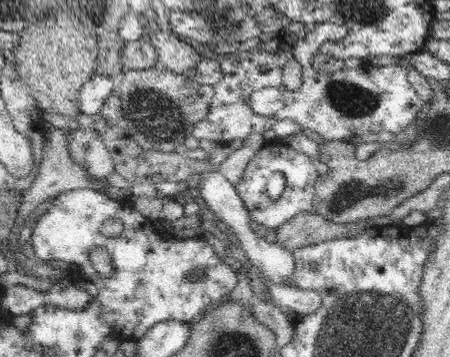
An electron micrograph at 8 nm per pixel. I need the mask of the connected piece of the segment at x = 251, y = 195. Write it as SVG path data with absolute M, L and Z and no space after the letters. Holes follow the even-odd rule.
M278 138L276 141L266 142L265 146L250 159L244 169L242 181L235 185L235 188L238 196L244 200L250 219L257 221L263 229L277 229L299 213L315 212L313 199L318 177L318 171L310 157L304 157L304 153L284 142L283 138ZM278 171L284 175L286 182L279 199L272 200L266 192L266 183Z

